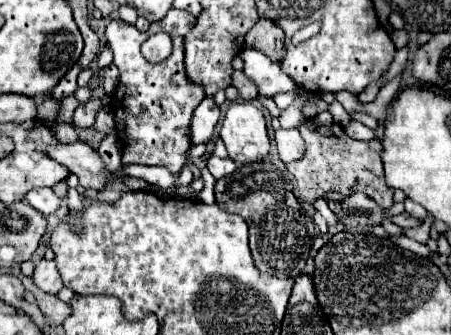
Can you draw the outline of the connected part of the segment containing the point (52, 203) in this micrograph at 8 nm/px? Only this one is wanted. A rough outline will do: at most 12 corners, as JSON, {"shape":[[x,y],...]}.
{"shape":[[34,188],[24,200],[44,216],[54,214],[62,200],[52,188]]}

